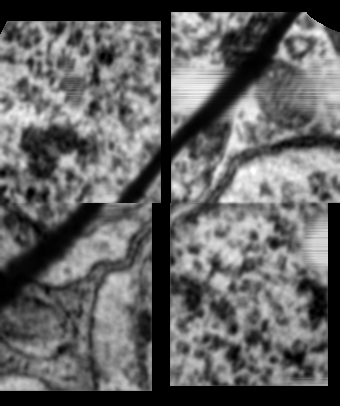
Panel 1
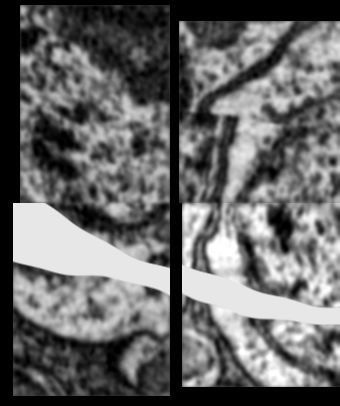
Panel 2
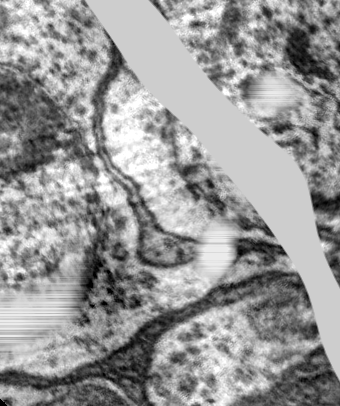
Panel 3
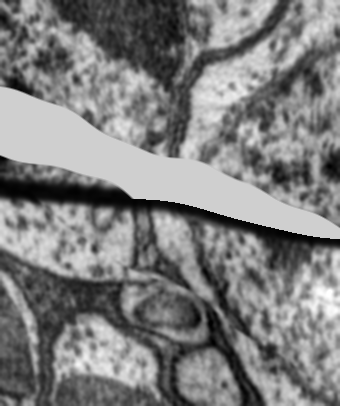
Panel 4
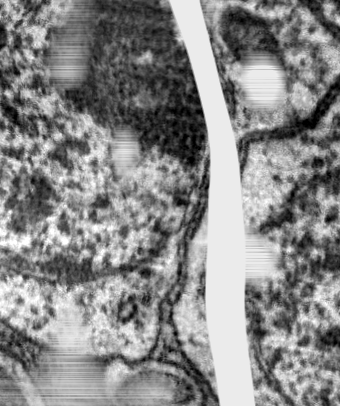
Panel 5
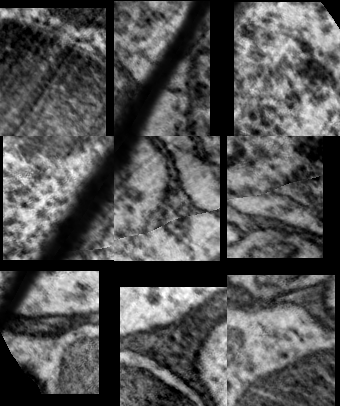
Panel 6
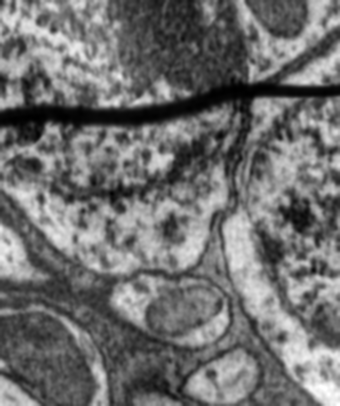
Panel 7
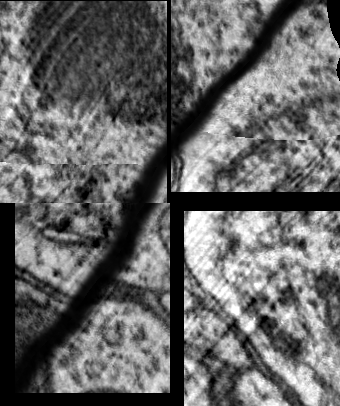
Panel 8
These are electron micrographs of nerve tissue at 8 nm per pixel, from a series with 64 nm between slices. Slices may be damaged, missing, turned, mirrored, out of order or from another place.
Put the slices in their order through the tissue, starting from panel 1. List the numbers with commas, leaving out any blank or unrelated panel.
1, 7, 2, 5, 4, 6, 8, 3

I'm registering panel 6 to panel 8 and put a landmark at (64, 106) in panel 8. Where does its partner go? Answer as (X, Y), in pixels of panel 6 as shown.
(63, 165)

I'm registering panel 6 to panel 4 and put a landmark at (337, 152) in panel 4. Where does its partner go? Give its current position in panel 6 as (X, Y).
(303, 55)

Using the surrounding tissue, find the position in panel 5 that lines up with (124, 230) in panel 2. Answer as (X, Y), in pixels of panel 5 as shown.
(93, 280)

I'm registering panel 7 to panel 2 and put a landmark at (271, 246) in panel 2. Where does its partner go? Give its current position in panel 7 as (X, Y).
(285, 234)

